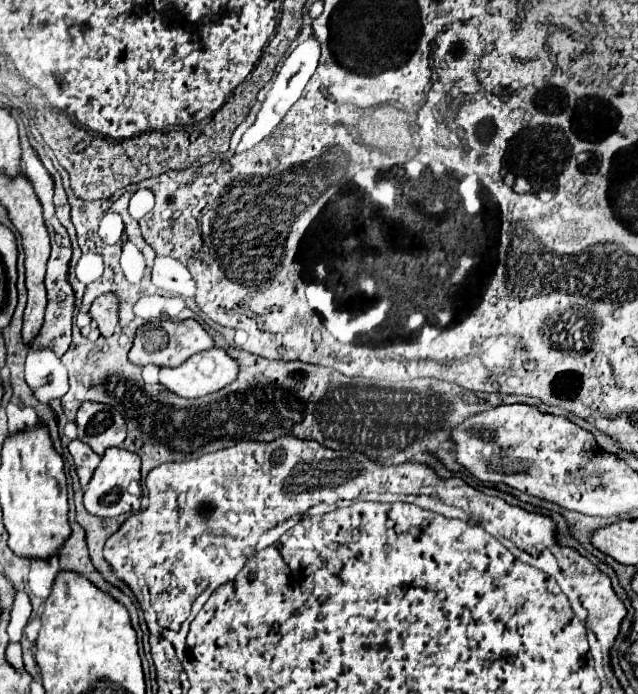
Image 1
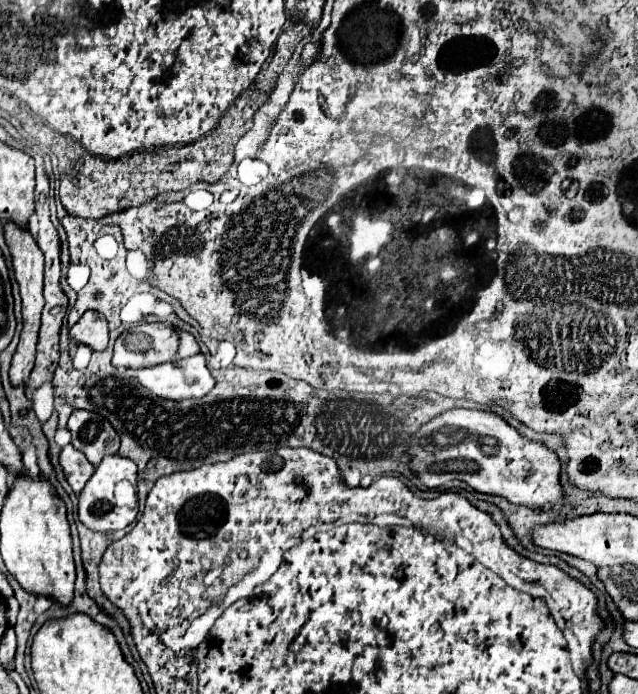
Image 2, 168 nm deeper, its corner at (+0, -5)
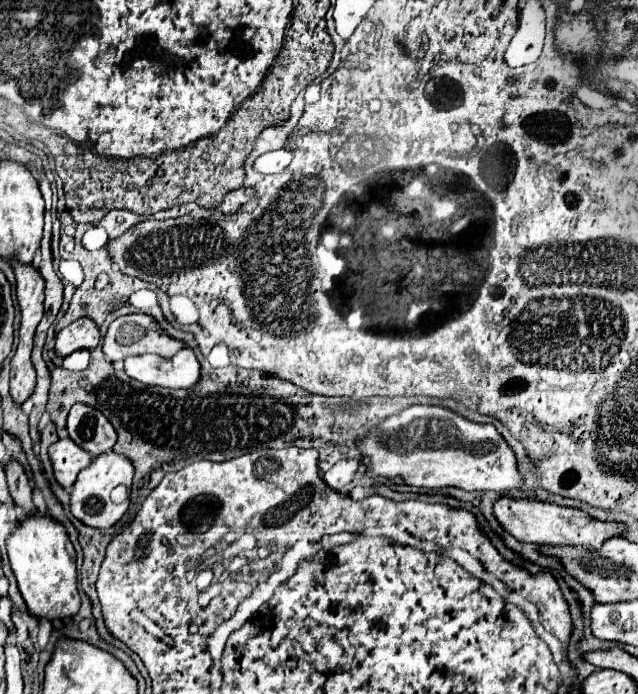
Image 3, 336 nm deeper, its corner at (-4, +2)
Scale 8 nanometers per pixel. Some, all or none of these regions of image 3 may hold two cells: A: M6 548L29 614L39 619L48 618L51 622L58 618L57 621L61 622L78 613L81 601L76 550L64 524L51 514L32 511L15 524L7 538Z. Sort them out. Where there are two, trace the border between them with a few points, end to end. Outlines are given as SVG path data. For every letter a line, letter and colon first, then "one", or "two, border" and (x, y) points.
A: one

